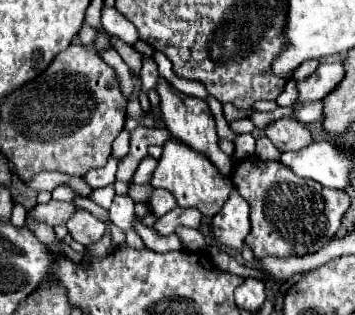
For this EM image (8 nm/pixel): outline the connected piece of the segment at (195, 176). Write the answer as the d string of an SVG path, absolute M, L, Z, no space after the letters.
M171 138L163 146L163 156L159 158L159 164L157 164L149 184L153 188L169 190L181 208L197 208L207 218L213 218L223 208L225 200L229 198L229 194L233 190L231 178L221 176L219 170L205 156L201 156L193 148L177 142L175 138Z

